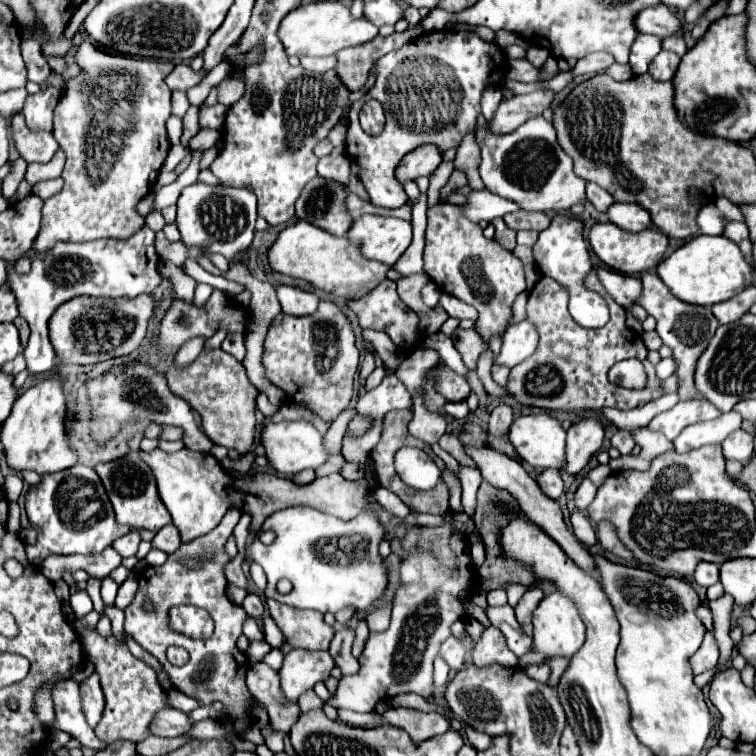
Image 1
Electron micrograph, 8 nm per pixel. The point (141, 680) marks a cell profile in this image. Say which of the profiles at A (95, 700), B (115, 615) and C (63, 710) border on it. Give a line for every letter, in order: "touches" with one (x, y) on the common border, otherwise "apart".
A: touches (104, 697)
B: touches (117, 638)
C: touches (99, 738)

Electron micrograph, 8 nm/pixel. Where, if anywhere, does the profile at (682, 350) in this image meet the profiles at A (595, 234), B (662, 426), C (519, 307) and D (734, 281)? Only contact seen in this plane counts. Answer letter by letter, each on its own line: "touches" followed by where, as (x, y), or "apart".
A: touches (647, 270)
B: touches (690, 400)
C: apart
D: touches (675, 295)

